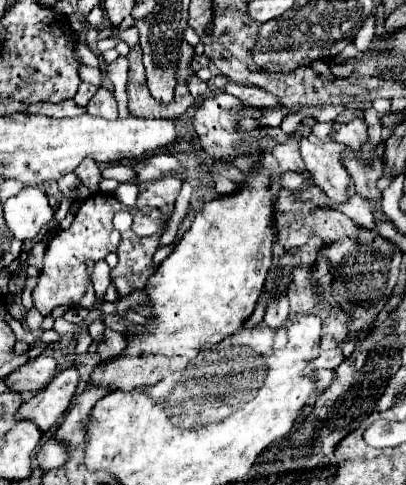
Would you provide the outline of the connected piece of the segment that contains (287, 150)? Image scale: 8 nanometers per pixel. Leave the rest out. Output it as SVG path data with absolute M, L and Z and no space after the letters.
M301 124L301 126L297 128L297 134L295 134L287 144L281 144L281 146L277 146L277 148L271 150L275 162L279 164L281 174L285 174L285 172L299 172L299 174L303 174L303 172L305 172L305 164L301 162L301 156L299 156L299 152L297 152L297 142L299 142L301 138L309 136L309 134L311 134L309 126Z

